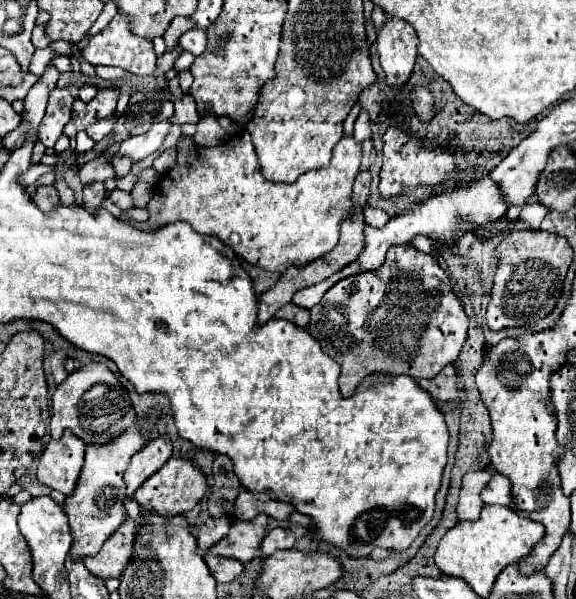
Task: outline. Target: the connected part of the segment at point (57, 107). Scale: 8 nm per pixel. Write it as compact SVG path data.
M52 89L52 95L48 99L46 115L38 127L38 139L46 147L54 147L56 139L62 135L64 125L70 121L70 111L72 111L72 101L74 97L70 95L68 89Z

